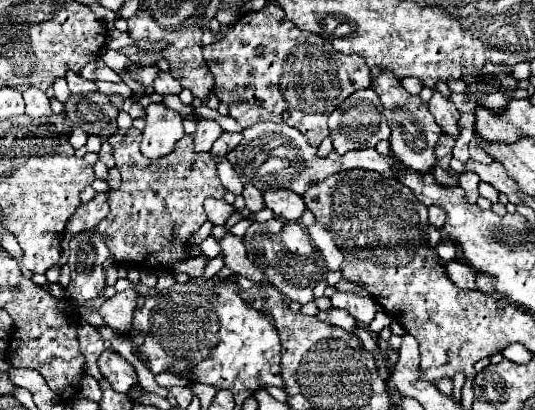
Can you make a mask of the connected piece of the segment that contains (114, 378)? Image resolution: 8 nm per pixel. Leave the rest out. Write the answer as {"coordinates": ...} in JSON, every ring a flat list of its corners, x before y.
{"coordinates":[[104,350,98,360,102,376,112,384,116,392,128,394,132,388,138,386,138,376,130,362,126,362,118,352]]}

